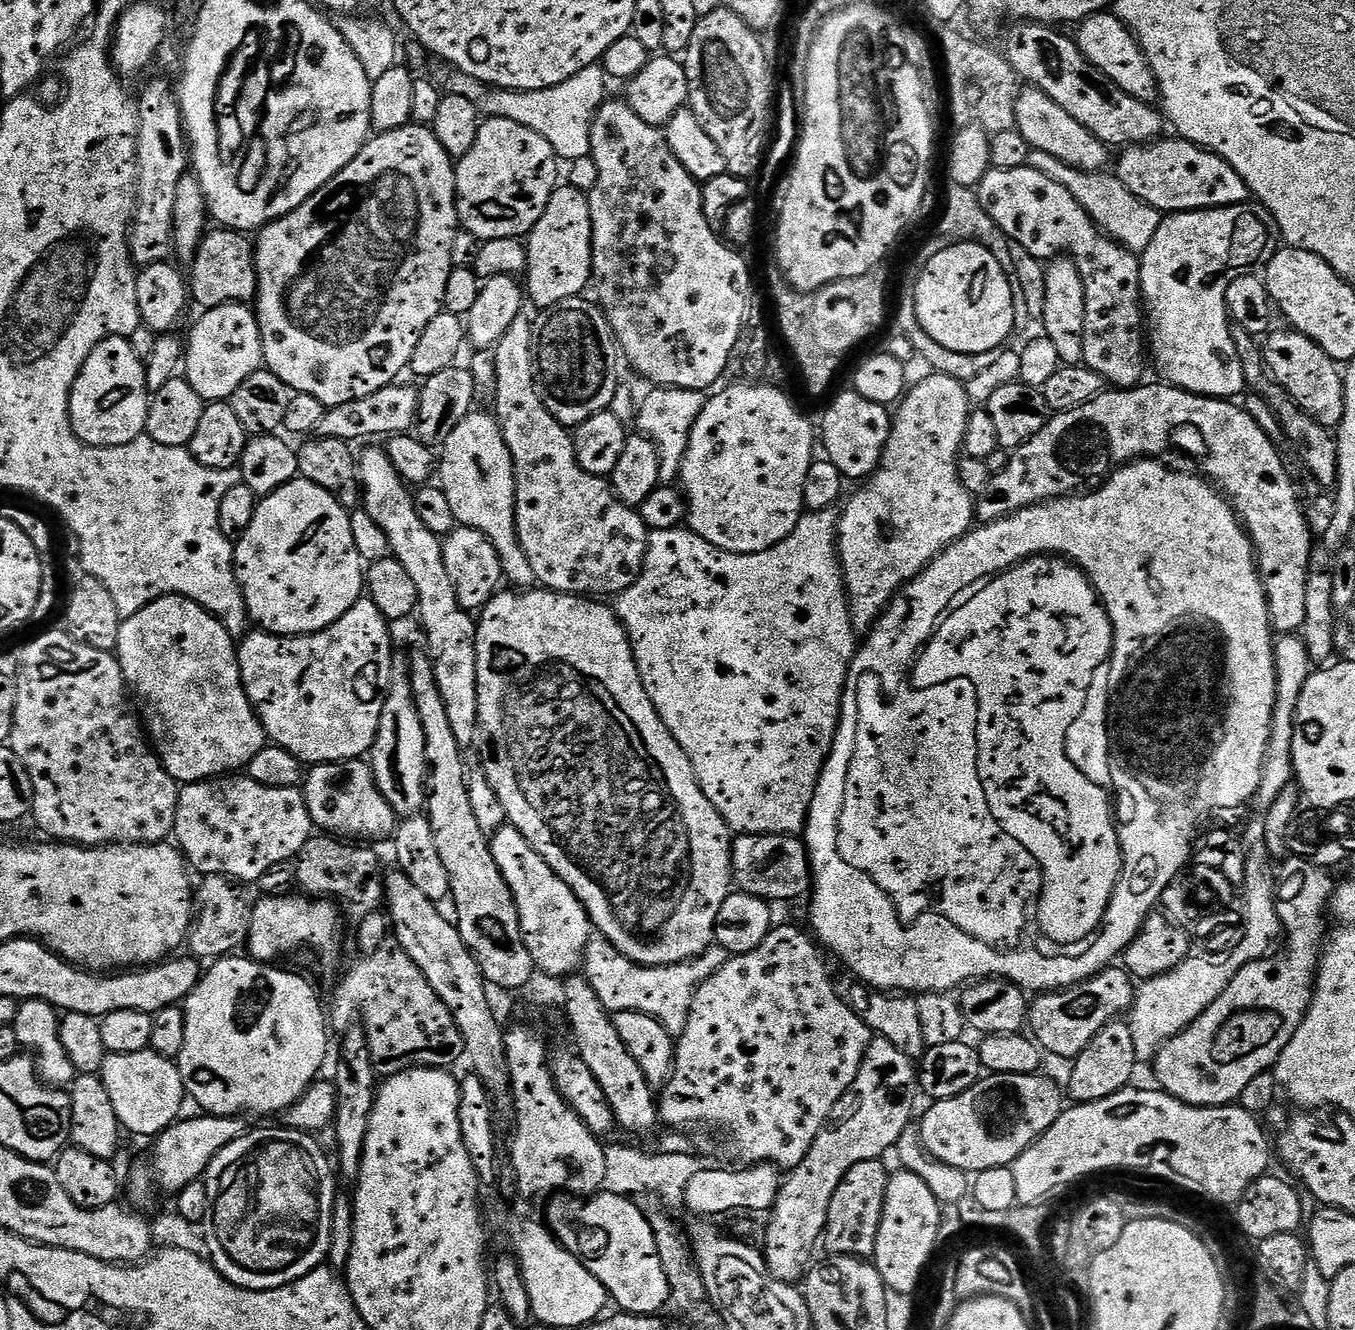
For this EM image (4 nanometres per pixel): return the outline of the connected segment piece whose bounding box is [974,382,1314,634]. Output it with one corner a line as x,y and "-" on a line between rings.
1167,382
1159,383
1145,383
1143,386
1123,390
1105,390
1074,410
1055,413
1045,428
1038,430
1034,438
1030,438
1022,447
1011,453
1004,470
991,475
984,492
975,497
975,519
981,525
987,525
1001,516
1010,516
1014,512
1029,508
1031,504
1043,504
1046,500
1067,496
1070,492
1068,476
1077,476
1080,480
1094,479
1096,432
1100,432
1100,440
1104,443
1105,458
1113,460
1113,465
1116,466
1123,466
1137,458
1163,457
1163,452
1173,444
1174,447
1181,448
1190,459
1200,463
1199,471
1224,493
1228,503
1236,509
1236,515
1239,516
1244,531
1252,539
1273,629
1280,634
1299,633
1306,618
1306,578
1312,568
1314,555
1312,532
1308,529
1308,520
1304,517
1304,508
1300,505
1296,484
1292,481
1275,442
1264,433
1263,426
1246,409
1239,408
1231,399
1199,396
1181,388
1174,388

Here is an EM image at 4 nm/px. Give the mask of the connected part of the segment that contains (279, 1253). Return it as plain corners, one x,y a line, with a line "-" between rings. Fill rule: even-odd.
281,1126
281,1128
260,1128
257,1132
245,1131
244,1135
230,1142
222,1151
212,1159
206,1173
206,1183
208,1186
208,1252
211,1263
229,1280
231,1284
236,1284
239,1288
248,1288
252,1292
265,1292
286,1286
306,1274
310,1270
321,1267
328,1259
330,1250
330,1226
332,1225
332,1207
336,1201
338,1191
338,1180
334,1175
334,1164
327,1160
320,1153
320,1144
315,1135
305,1134
295,1128

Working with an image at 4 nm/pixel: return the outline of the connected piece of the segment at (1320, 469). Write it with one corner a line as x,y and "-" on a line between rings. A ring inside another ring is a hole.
1234,320
1229,321
1230,338
1234,339
1234,346
1238,352
1239,361
1242,364
1245,387
1251,392
1258,392
1264,399
1268,400
1269,406
1279,416
1283,430
1287,436
1300,447
1300,458
1313,478
1322,486
1335,487
1337,480
1337,444
1335,437
1329,429
1314,422
1309,415
1301,411
1300,407
1293,402
1292,396
1286,394
1281,384
1272,379
1264,361
1263,349
1248,330
1243,329
1241,324

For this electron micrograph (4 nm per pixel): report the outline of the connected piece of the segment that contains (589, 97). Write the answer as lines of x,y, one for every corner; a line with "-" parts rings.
603,67
583,68
578,74
566,78
566,82
558,82
558,86
525,92
494,88
478,78
470,78
464,72
453,71
451,75
446,88
447,95
470,98
470,102
474,102
474,106
480,111
481,117
493,120
506,118
510,122
518,122
518,126
534,130
534,134
542,134
542,138
550,142
557,157
564,162
571,162
591,153
592,120
596,117
600,105
606,100
606,95
604,96
606,77

